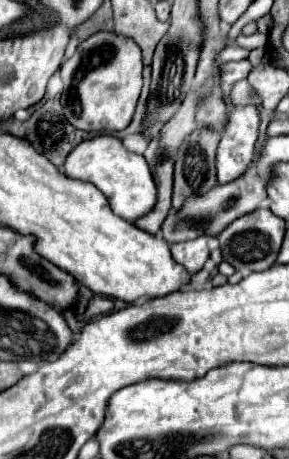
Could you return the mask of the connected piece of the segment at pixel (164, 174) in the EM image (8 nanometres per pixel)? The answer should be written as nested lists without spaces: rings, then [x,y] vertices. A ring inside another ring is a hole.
[[[178,112],[178,114],[174,114],[174,116],[164,124],[164,128],[160,130],[160,134],[150,140],[150,144],[148,144],[148,148],[146,148],[146,152],[144,152],[144,158],[146,158],[146,162],[148,162],[150,172],[152,172],[152,176],[154,176],[154,180],[156,180],[156,186],[158,186],[158,202],[156,202],[156,206],[154,206],[152,212],[148,212],[146,216],[142,216],[142,218],[136,220],[134,224],[136,224],[138,228],[150,232],[150,234],[158,234],[158,232],[160,232],[162,222],[164,222],[164,218],[168,216],[168,210],[172,208],[174,158],[176,158],[176,152],[178,152],[178,148],[182,146],[182,142],[188,140],[188,134],[192,134],[192,132],[198,128],[198,124],[196,124],[196,120],[194,120],[194,114],[196,114],[196,112]]]

